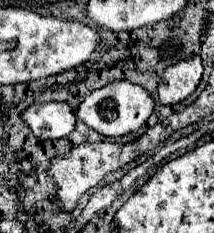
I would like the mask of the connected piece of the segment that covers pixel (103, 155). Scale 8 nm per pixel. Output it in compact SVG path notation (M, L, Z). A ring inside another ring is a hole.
M162 121L154 127L150 127L140 139L132 141L132 143L126 143L126 145L120 145L120 143L82 143L82 145L76 145L72 147L64 157L54 157L50 161L50 169L48 169L48 175L54 179L56 183L56 191L54 191L54 201L64 209L64 211L72 211L76 207L76 201L90 189L99 184L110 184L115 180L119 179L121 174L118 173L122 171L125 165L134 161L136 157L156 149L172 131L174 127L170 129L172 121Z

